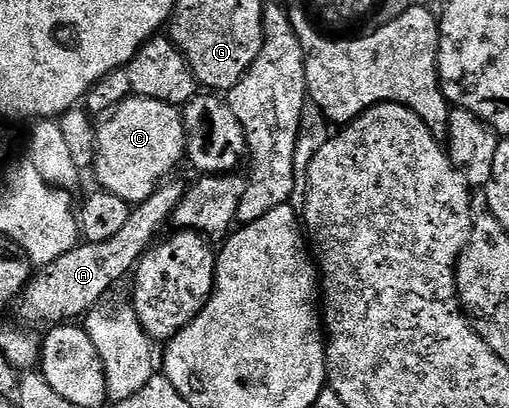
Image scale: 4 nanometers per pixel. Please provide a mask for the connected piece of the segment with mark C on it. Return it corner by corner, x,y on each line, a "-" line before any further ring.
130,95
127,96
127,98
127,101
120,102
119,105
116,106
115,109
103,119
102,122
97,122
97,133
95,135
95,159
92,166
92,173
95,173
95,175
98,176
98,181
102,184
99,186
101,186
105,192
116,195
120,199
127,201
131,206
135,206
141,205
142,202
147,201
147,199
153,195
156,186
167,180
167,178
173,174
170,172
172,172
173,169
181,163
181,161
184,161
184,158
186,157
186,125
182,121
182,109
179,108
179,106
169,105
163,101
148,99
147,97
140,97
137,95

